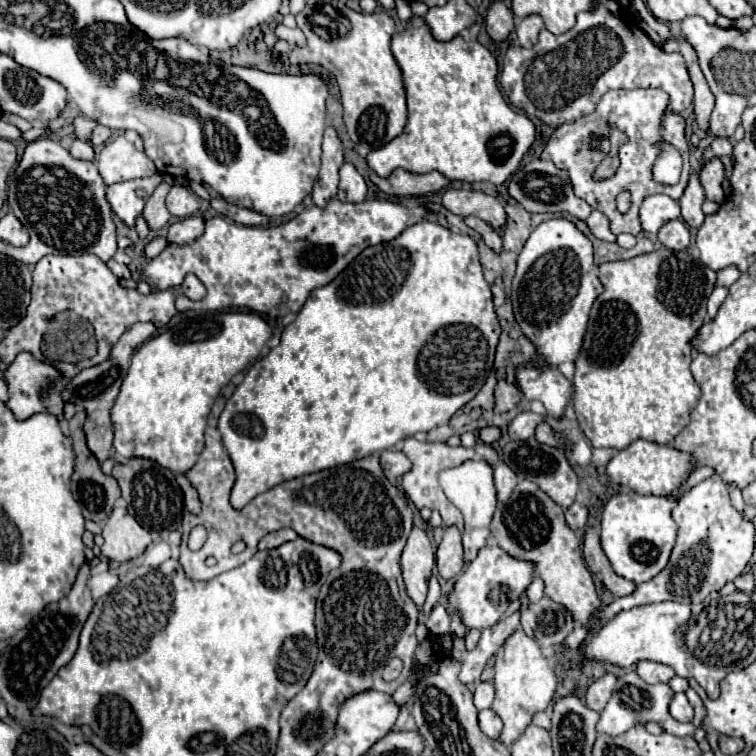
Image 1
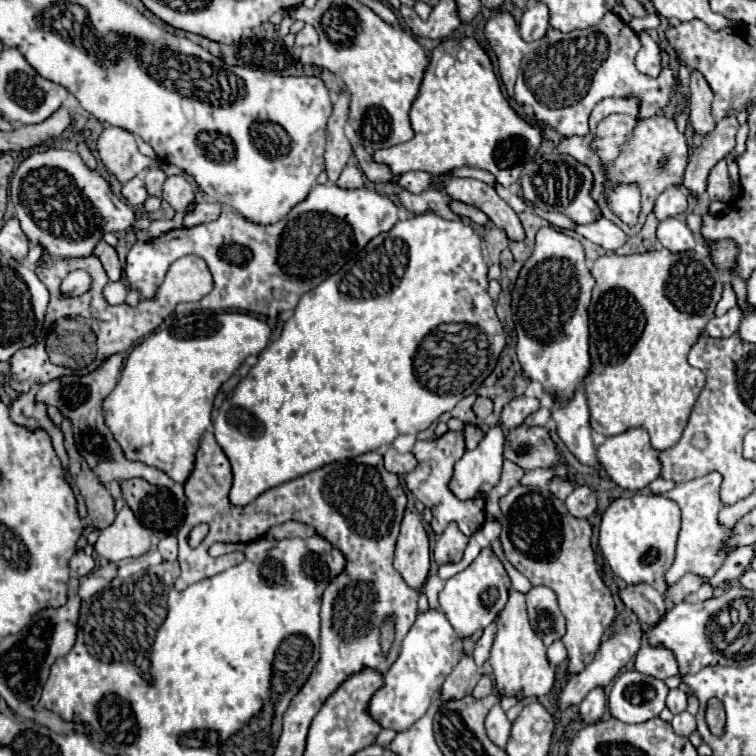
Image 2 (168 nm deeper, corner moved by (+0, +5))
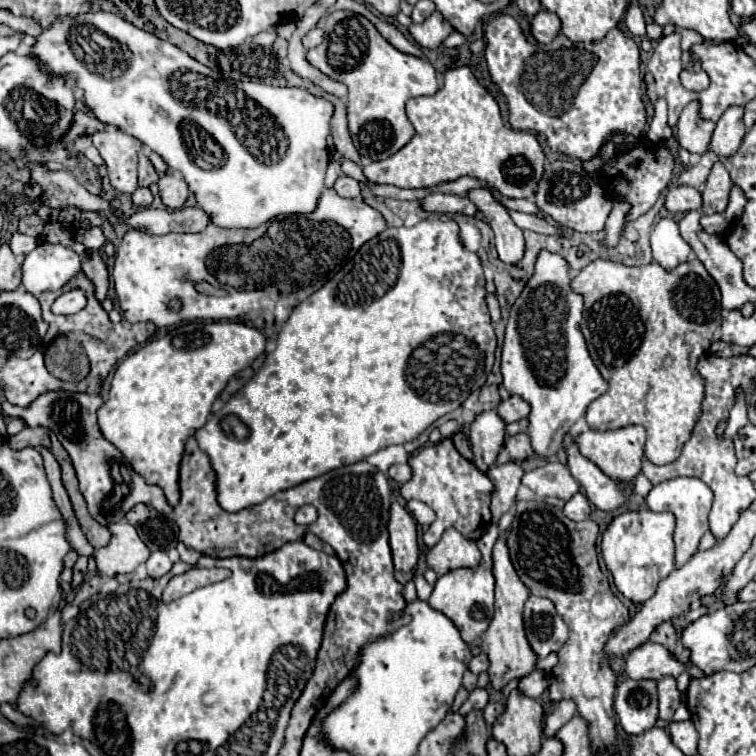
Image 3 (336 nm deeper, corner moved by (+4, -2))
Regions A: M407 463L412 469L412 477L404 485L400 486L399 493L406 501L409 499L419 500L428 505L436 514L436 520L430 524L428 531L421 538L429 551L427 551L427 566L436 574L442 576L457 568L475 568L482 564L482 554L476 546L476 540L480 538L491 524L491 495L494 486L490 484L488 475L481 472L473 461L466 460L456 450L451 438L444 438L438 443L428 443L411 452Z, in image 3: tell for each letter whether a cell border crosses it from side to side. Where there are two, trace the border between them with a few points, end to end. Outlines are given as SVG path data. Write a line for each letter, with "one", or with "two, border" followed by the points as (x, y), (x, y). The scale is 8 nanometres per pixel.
A: two, border (475, 541), (468, 539), (454, 527), (448, 527), (441, 534), (439, 540), (429, 549)

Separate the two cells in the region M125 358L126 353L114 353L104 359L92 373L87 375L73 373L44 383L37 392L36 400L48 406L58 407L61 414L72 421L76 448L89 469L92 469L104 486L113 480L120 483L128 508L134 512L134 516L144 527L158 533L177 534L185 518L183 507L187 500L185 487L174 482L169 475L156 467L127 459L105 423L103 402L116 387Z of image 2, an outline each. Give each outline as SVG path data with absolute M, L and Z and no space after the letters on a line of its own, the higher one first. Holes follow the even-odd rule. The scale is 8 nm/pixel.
M114 353L104 359L92 373L87 375L73 373L44 383L37 392L36 400L37 402L46 403L48 406L58 407L61 414L69 421L72 421L76 448L87 462L89 469L92 469L92 472L95 473L104 486L113 480L125 482L133 478L146 479L146 481L153 483L153 486L162 486L172 491L172 494L183 506L187 500L183 484L174 482L169 475L160 469L156 469L156 467L127 459L119 443L114 440L112 432L106 426L103 415L103 402L116 387L125 358L126 353Z
M141 478L119 483L128 508L144 527L158 533L177 534L185 512L172 491Z

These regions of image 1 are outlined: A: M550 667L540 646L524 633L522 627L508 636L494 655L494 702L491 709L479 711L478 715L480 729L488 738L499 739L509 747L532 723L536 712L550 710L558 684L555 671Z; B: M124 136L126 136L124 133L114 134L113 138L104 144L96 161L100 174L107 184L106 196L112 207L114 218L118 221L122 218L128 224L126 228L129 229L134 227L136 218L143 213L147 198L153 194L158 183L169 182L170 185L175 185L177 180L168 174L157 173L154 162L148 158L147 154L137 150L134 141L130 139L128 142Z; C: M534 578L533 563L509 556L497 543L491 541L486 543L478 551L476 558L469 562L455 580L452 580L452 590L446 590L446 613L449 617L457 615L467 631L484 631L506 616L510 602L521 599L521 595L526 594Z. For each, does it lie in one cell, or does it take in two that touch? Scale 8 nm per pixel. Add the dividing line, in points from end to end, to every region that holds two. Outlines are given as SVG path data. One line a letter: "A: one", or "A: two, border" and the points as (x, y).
A: two, border (490, 709), (502, 723), (499, 739)
B: two, border (156, 174), (131, 179), (107, 185)
C: one

